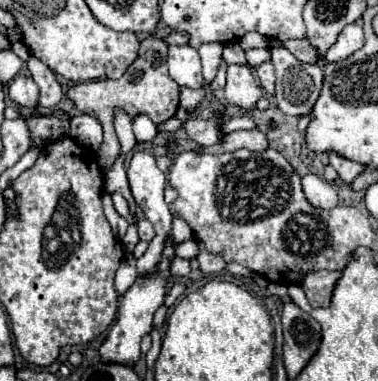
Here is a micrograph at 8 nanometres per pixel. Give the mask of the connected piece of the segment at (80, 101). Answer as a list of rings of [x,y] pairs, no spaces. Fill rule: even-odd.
[[[150,36],[140,42],[138,58],[130,64],[130,68],[124,72],[122,78],[80,82],[66,90],[66,96],[76,104],[76,108],[82,114],[94,116],[102,124],[104,140],[98,148],[98,164],[102,166],[102,170],[110,170],[116,156],[120,154],[120,146],[116,146],[116,132],[114,132],[114,108],[122,108],[130,118],[146,114],[152,118],[154,124],[160,124],[160,122],[176,116],[180,86],[168,76],[166,52],[168,52],[168,44],[162,38]]]

